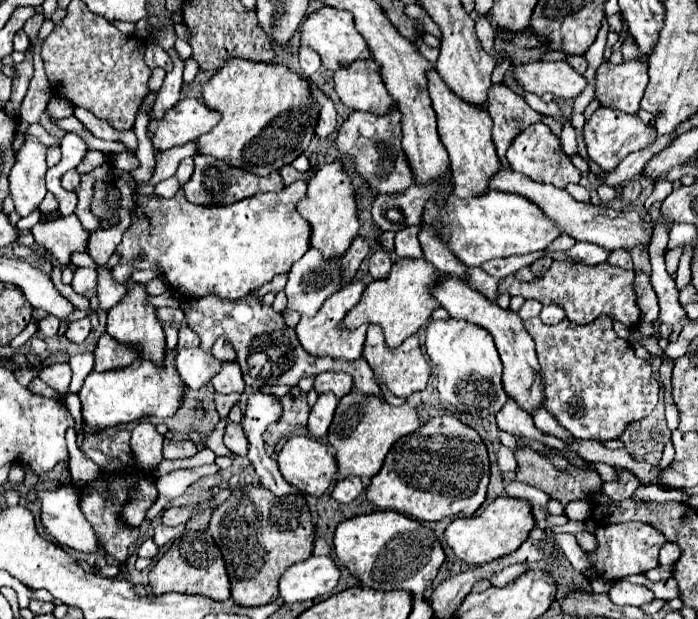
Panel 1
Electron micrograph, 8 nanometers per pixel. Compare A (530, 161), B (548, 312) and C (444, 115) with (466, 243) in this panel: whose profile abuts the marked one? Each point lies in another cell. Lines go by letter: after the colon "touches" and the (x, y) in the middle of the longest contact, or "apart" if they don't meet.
A: apart
B: apart
C: touches (465, 196)

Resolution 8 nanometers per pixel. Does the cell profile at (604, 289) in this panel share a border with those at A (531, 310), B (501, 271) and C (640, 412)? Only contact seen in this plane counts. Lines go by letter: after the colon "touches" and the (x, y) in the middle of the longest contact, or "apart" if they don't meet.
A: touches (535, 300)
B: touches (506, 276)
C: touches (591, 321)

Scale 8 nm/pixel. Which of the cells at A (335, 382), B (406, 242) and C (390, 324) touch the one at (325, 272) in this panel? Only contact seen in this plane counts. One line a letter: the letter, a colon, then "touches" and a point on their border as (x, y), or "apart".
A: apart
B: apart
C: apart

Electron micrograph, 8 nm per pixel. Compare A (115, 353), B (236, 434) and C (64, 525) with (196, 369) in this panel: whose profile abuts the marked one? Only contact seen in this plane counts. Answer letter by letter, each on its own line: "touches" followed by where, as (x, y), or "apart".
A: apart
B: apart
C: apart

